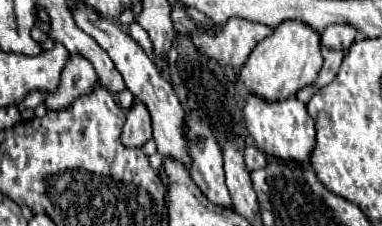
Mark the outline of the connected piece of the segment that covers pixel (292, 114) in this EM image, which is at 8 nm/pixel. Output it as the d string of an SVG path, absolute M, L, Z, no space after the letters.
M248 94L246 106L244 106L244 120L246 120L246 128L250 136L254 138L256 146L262 152L284 158L284 160L298 160L298 162L304 162L310 158L310 152L316 140L314 120L306 112L306 104L300 102L296 96L268 102L260 98L258 94Z

